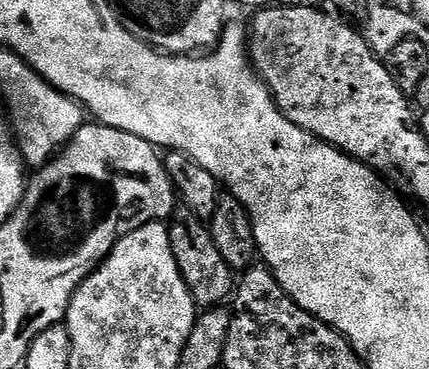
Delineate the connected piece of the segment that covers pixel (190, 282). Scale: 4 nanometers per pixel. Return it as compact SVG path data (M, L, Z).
M182 207L176 208L175 212L169 218L167 225L169 231L169 243L173 247L173 259L177 259L177 267L189 287L191 297L199 307L219 307L224 304L223 301L232 296L233 290L237 284L237 277L221 259L221 251L213 243L213 235L208 222L202 221L193 211Z

